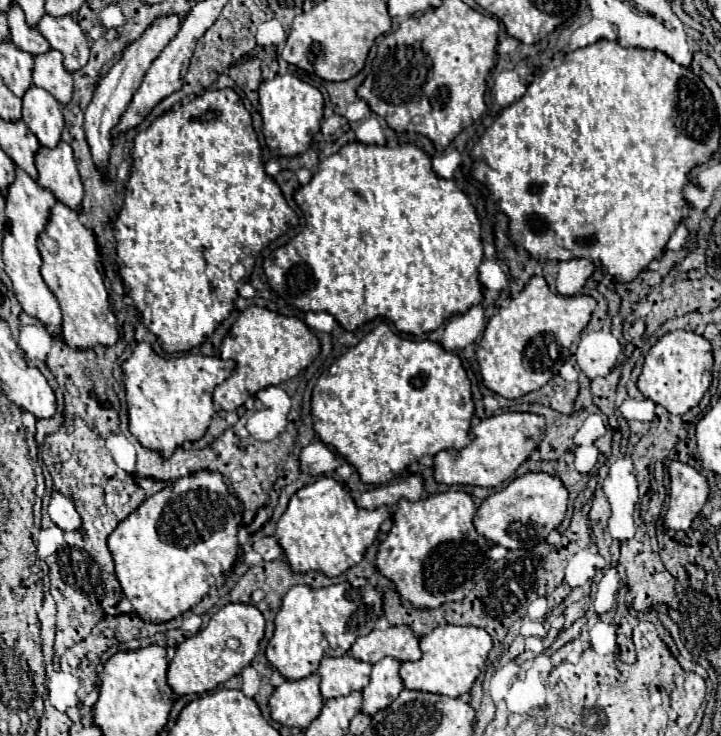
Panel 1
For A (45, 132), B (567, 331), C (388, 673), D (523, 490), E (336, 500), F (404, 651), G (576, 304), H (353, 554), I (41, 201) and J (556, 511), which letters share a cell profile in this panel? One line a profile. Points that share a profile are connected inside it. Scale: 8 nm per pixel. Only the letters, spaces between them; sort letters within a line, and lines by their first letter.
A
B G
C
D J
E H
F
I

